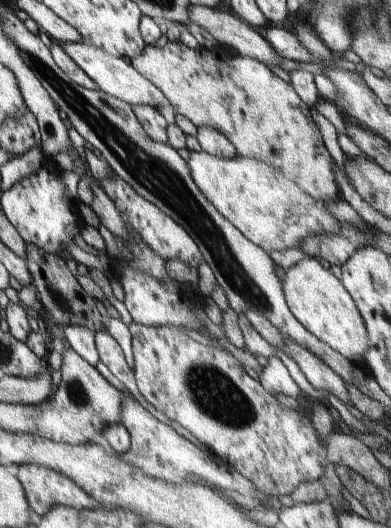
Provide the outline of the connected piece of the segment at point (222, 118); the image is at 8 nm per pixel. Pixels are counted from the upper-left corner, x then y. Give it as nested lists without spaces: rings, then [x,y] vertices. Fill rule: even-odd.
[[[166,42],[162,48],[146,46],[138,58],[130,60],[130,64],[164,94],[174,114],[186,116],[196,128],[214,128],[222,132],[236,146],[236,154],[240,154],[242,158],[262,160],[268,166],[280,170],[286,178],[296,182],[296,186],[300,186],[300,190],[306,192],[310,198],[322,200],[326,204],[336,202],[338,184],[332,166],[334,160],[324,148],[318,128],[312,122],[312,108],[298,98],[292,84],[282,82],[276,74],[270,72],[266,64],[238,54],[228,56],[224,50],[222,56],[204,48],[192,50],[182,46],[180,42]]]

